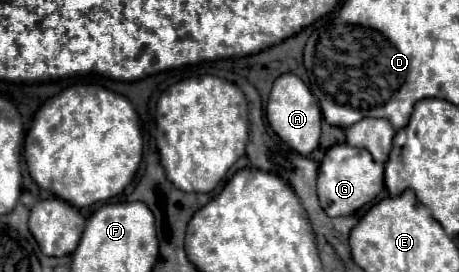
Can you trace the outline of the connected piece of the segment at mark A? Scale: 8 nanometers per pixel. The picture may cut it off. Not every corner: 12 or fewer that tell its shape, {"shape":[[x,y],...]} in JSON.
{"shape":[[287,73],[267,101],[271,129],[297,153],[317,149],[321,109]]}

